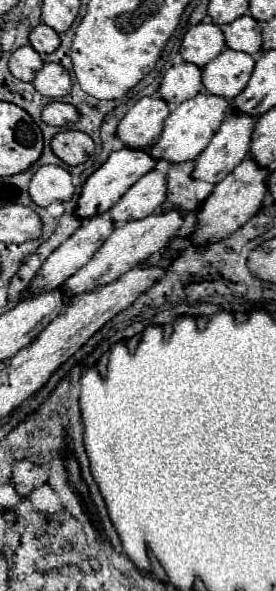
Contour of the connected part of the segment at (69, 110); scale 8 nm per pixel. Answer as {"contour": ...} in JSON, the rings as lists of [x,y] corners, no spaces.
{"contour":[[[51,101],[49,105],[43,107],[41,121],[47,125],[53,125],[53,127],[63,127],[67,123],[77,121],[77,111],[63,101]]]}

